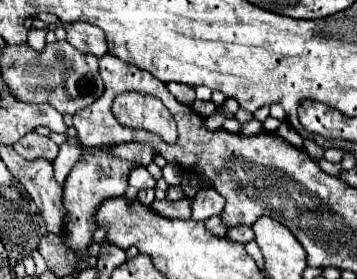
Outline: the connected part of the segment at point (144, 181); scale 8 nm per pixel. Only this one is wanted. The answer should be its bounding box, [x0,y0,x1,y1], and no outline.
[127,167,155,189]

